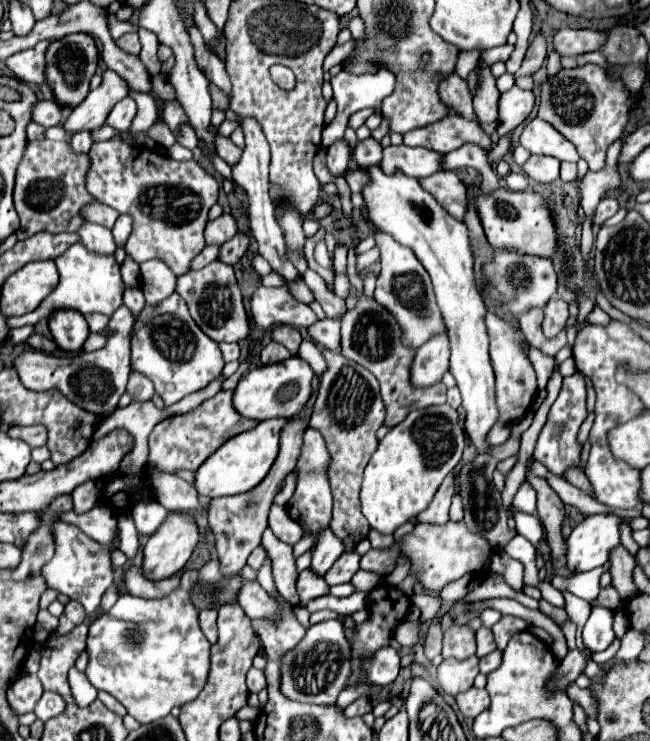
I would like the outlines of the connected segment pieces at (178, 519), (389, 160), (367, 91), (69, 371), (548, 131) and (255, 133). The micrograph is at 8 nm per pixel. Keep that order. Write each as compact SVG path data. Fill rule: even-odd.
M172 512L166 516L166 520L162 522L162 526L150 536L146 548L144 548L144 574L148 574L148 578L168 578L174 572L178 572L180 568L186 566L186 562L190 560L196 544L200 540L200 532L198 532L198 524L196 518L192 514L186 512Z
M406 144L384 148L384 158L380 162L380 166L384 166L384 170L388 172L400 168L404 170L404 174L416 178L426 178L436 172L442 172L442 164L444 154L438 154L428 148L410 148Z
M378 64L378 70L372 74L372 72L364 72L364 74L350 74L346 70L340 70L336 76L332 76L332 88L334 88L334 100L338 102L338 112L336 112L336 118L324 128L322 132L322 146L330 146L334 142L338 142L342 136L344 136L344 130L348 126L348 118L350 114L362 110L362 108L370 108L374 110L376 114L382 112L382 100L388 98L392 92L394 92L394 86L396 86L396 74L390 72L386 66Z
M120 306L106 327L114 334L108 338L104 348L96 352L84 354L64 354L64 356L50 356L42 350L24 350L16 360L14 368L28 390L50 390L60 388L60 392L74 404L84 406L86 410L96 410L96 414L112 414L118 406L122 392L126 390L128 374L130 374L130 330L134 318L126 306Z
M534 118L530 120L520 136L520 144L530 150L532 154L544 154L554 156L562 162L578 162L580 156L572 142L568 142L552 124Z
M240 118L240 126L244 130L244 136L246 136L246 148L244 148L244 154L240 158L240 162L232 168L232 176L234 180L244 186L246 194L248 194L248 202L250 202L250 208L248 208L248 216L250 216L250 228L252 228L252 236L254 240L258 242L258 252L270 262L270 266L274 270L278 270L286 282L298 278L298 272L294 270L294 266L284 258L284 252L286 252L286 244L284 244L284 234L282 234L282 228L278 226L276 218L274 218L274 206L272 206L272 200L270 200L270 194L268 194L268 166L270 166L270 150L268 150L268 142L260 130L260 126L256 122L252 122L252 118Z

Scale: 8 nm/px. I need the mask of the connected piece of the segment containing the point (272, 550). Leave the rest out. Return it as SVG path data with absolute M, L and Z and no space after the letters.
M270 528L264 530L262 546L268 550L272 558L272 572L274 572L274 582L276 582L278 592L296 606L298 604L298 594L296 594L298 572L296 572L296 564L292 558L292 546L276 538Z

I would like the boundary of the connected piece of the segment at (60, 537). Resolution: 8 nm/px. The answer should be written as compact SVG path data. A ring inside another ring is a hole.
M58 522L54 528L56 538L56 552L52 562L44 566L44 578L48 582L48 588L66 594L72 600L80 600L80 604L86 608L86 614L90 620L96 618L96 610L100 606L102 594L112 586L116 574L110 574L110 550L118 548L118 536L110 548L102 548L94 540L90 540L78 526Z

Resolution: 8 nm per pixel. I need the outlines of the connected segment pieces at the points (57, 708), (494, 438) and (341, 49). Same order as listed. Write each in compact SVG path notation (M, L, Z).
M44 692L42 698L38 700L36 708L34 708L34 714L36 714L42 722L46 722L46 720L54 718L56 714L60 714L60 712L64 710L64 706L66 706L66 704L64 704L64 700L62 700L58 694Z
M496 422L496 424L492 426L492 430L488 432L488 444L490 444L490 446L502 444L502 442L506 442L508 438L510 438L510 426L504 426L504 424L500 424L500 422Z
M348 40L346 44L340 44L340 46L336 46L330 54L328 54L328 58L324 60L324 70L330 70L332 66L336 66L336 64L340 64L352 50L354 50L354 46L356 46L356 42L354 40Z

